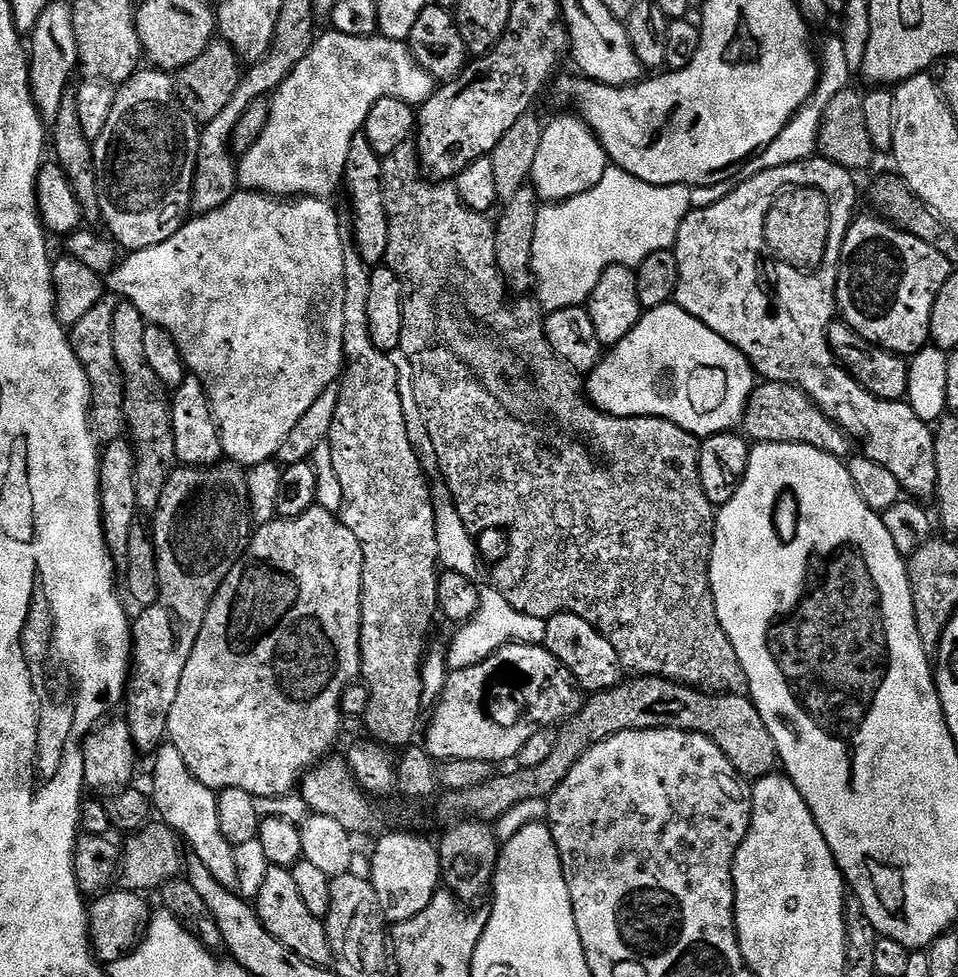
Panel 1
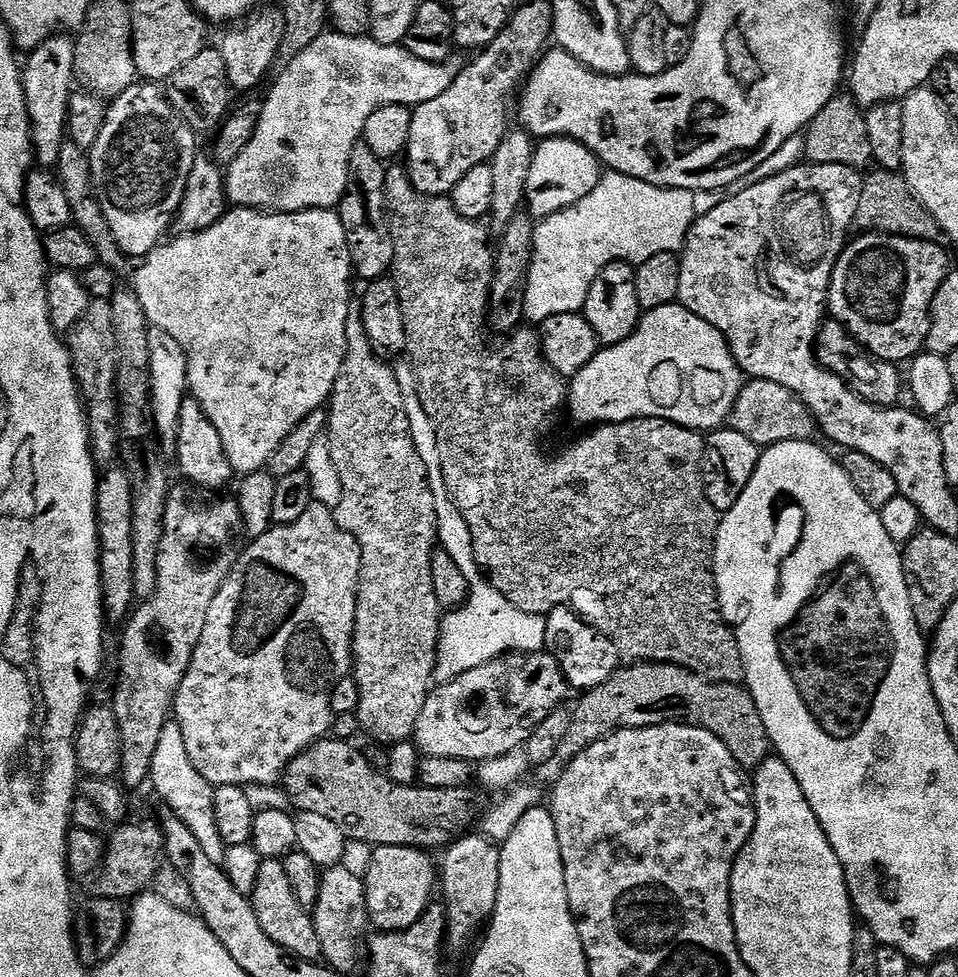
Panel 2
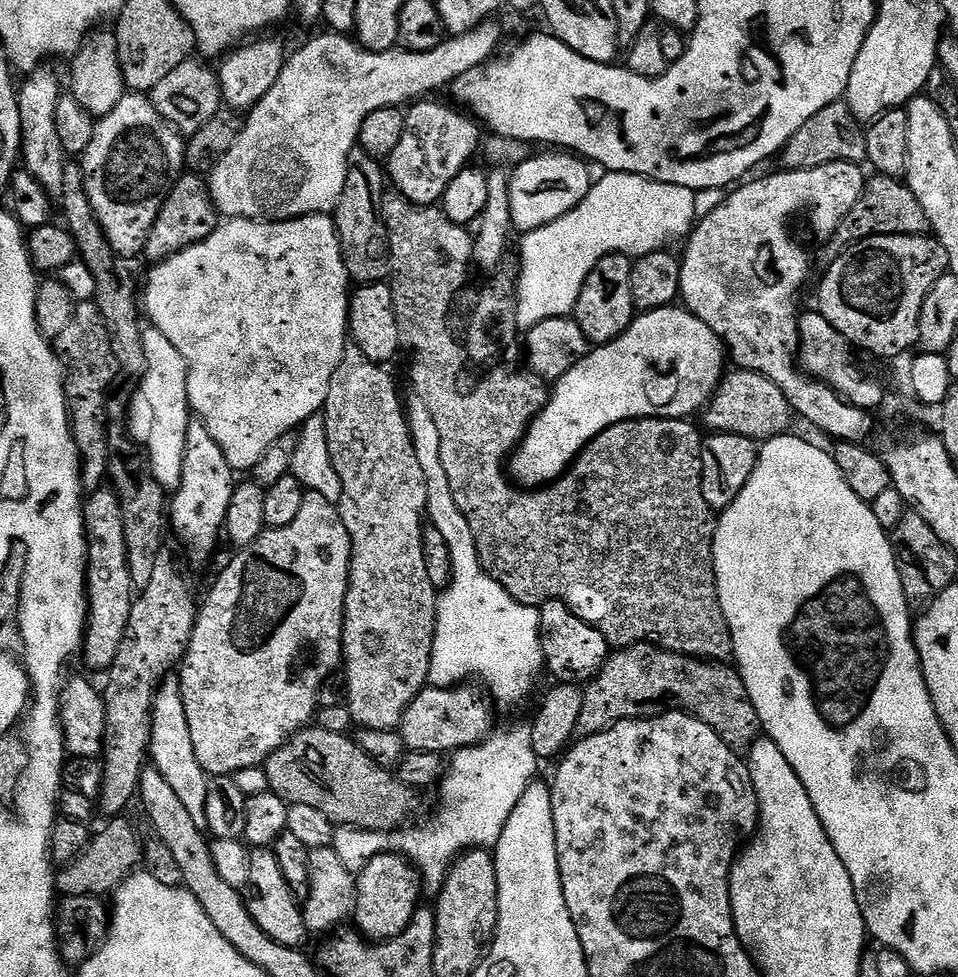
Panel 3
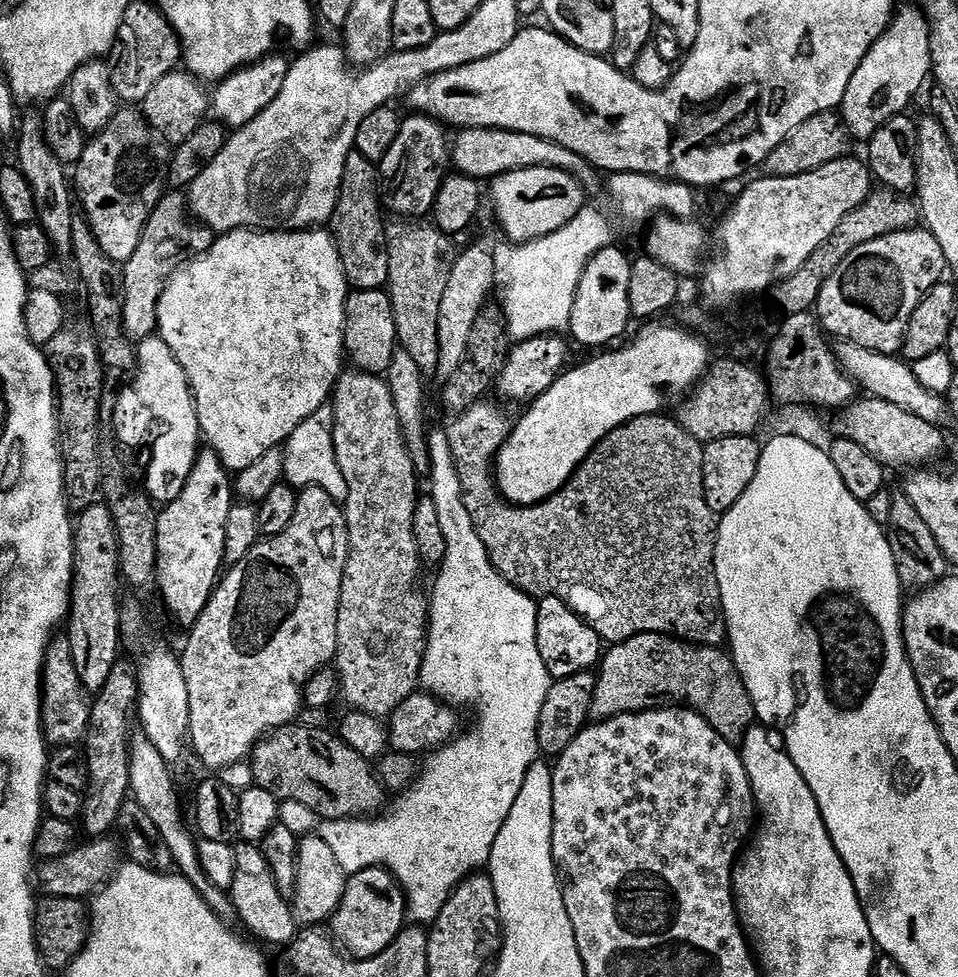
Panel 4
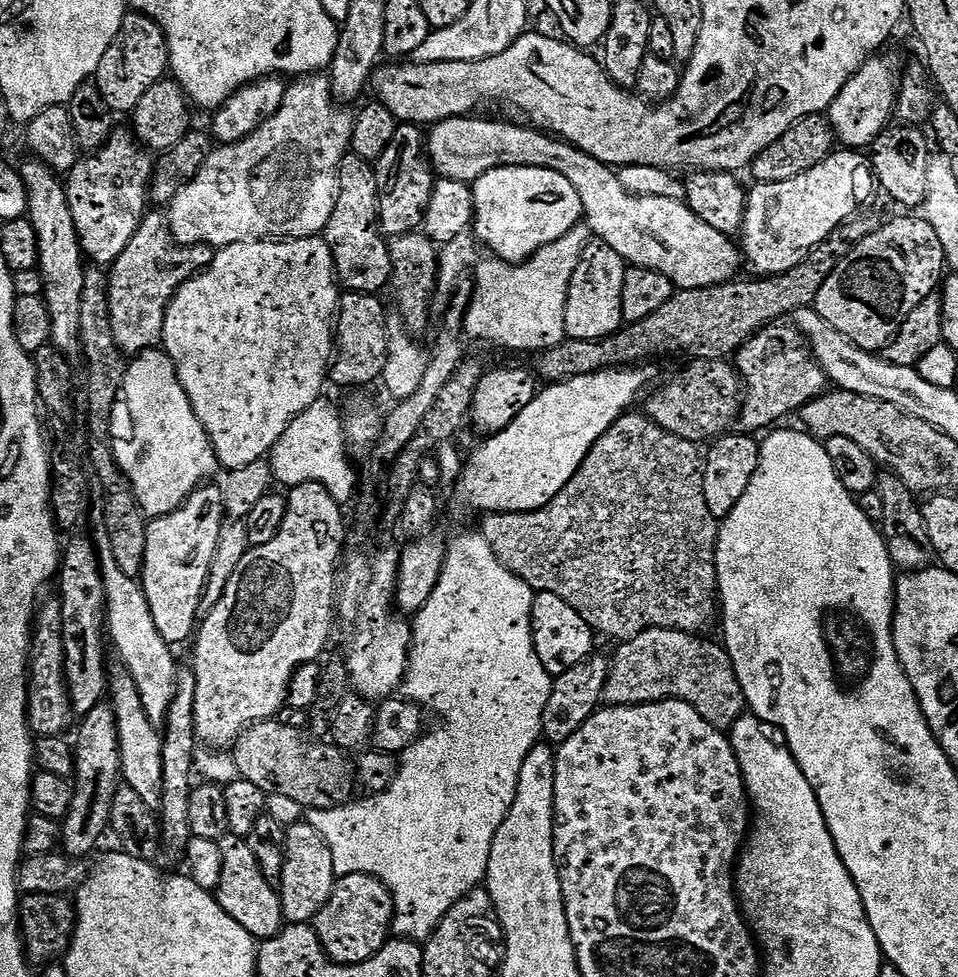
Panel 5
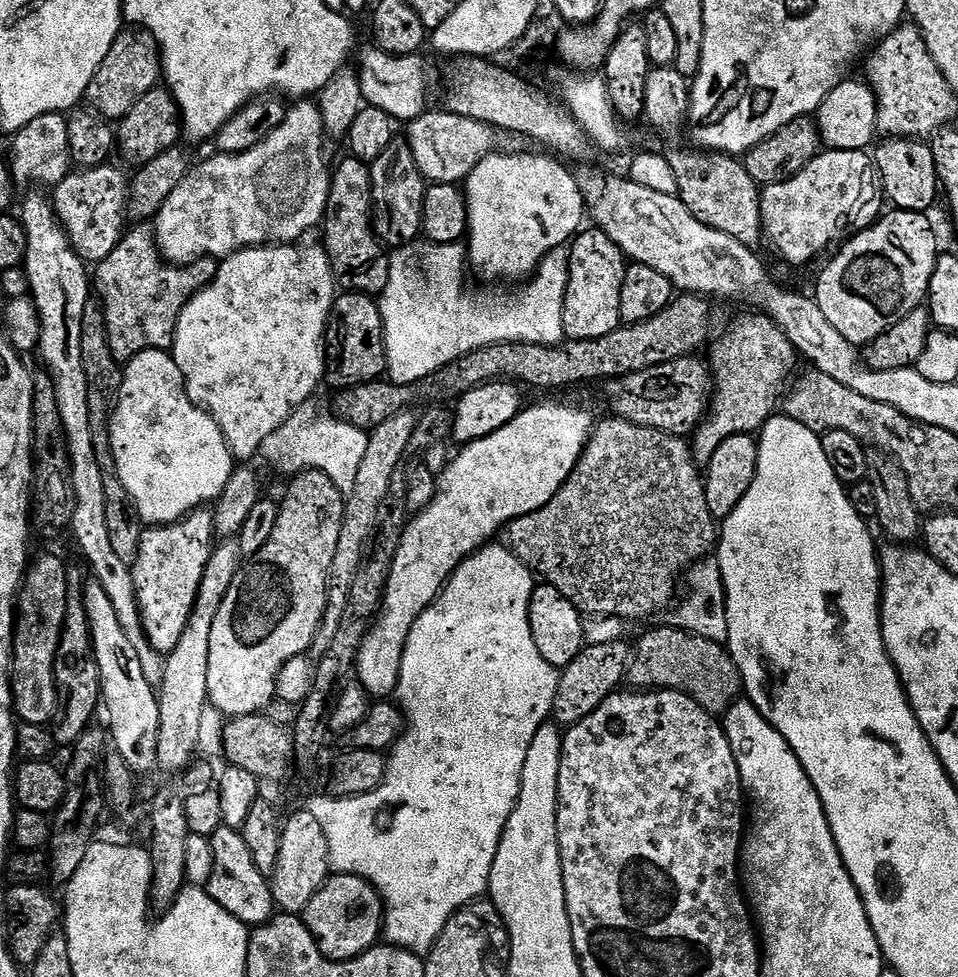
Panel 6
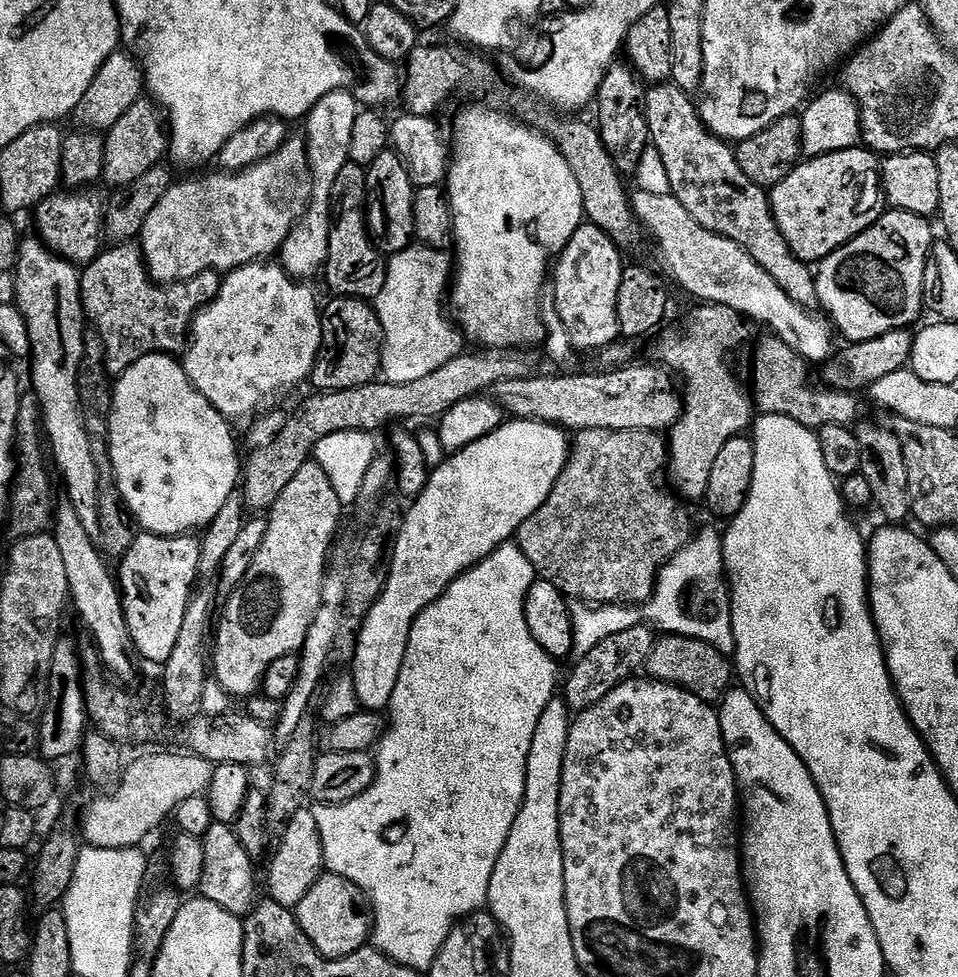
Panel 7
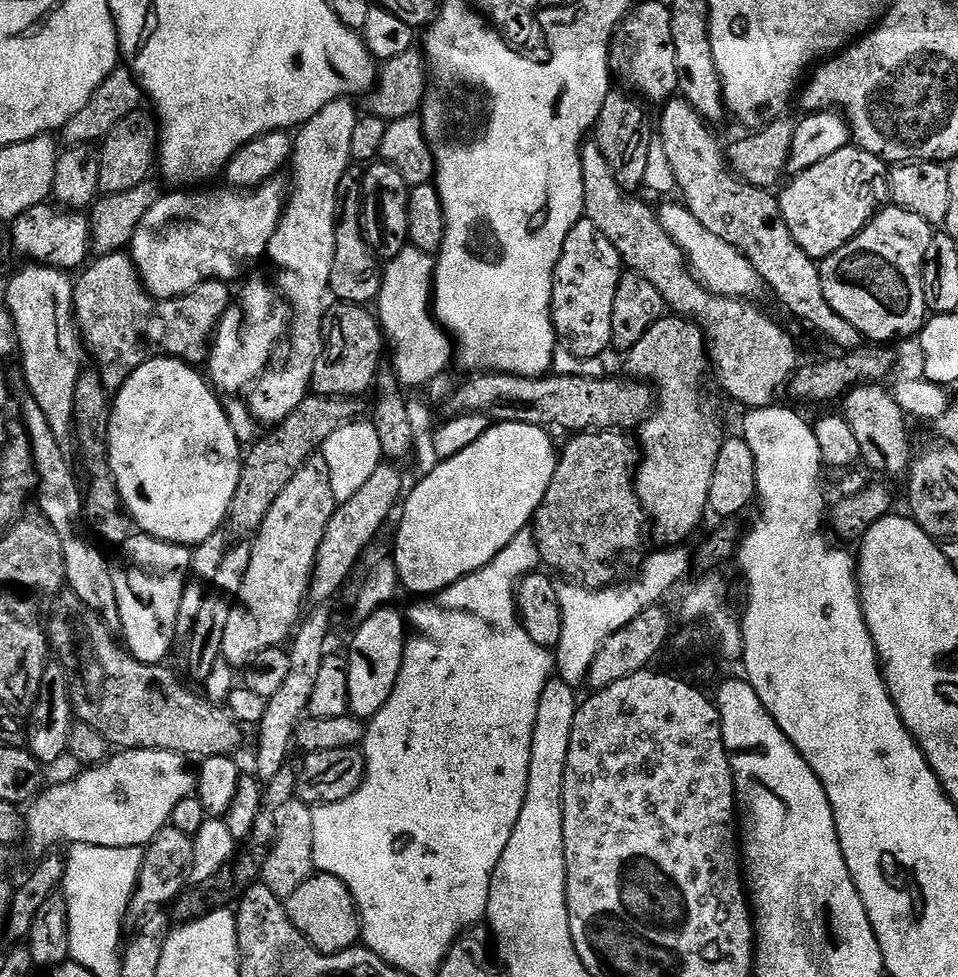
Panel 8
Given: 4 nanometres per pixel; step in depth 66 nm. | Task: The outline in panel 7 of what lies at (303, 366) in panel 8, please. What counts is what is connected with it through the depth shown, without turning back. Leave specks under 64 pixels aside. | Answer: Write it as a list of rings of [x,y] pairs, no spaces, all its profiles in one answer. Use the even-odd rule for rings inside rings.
[[[337,88],[318,106],[314,106],[306,117],[308,132],[308,161],[312,171],[312,203],[304,211],[304,216],[292,228],[286,238],[284,247],[278,253],[279,263],[287,269],[291,276],[297,278],[312,278],[316,271],[323,269],[328,263],[328,243],[332,224],[332,187],[338,179],[338,174],[349,162],[350,142],[354,135],[354,124],[358,122],[358,114],[362,106],[357,102],[356,95],[347,88]]]

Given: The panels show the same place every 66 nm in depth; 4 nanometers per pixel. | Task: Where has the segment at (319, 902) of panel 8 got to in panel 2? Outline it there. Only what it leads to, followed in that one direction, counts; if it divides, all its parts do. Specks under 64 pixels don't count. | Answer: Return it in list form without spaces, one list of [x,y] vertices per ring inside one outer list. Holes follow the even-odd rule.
[[[385,844],[373,847],[370,852],[368,869],[362,877],[364,882],[364,897],[366,898],[366,908],[370,917],[370,924],[373,929],[380,932],[401,932],[428,909],[428,905],[433,903],[435,893],[438,888],[438,864],[432,861],[427,851],[422,848],[411,848],[410,846],[386,846]]]

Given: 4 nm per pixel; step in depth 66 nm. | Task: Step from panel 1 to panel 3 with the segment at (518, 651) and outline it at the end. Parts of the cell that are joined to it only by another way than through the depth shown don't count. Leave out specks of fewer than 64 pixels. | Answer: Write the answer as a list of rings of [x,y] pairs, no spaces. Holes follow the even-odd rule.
[[[425,686],[418,698],[414,698],[414,702],[410,702],[405,710],[398,731],[407,751],[451,754],[488,739],[494,728],[492,708],[494,709],[494,704],[489,693],[480,686]]]

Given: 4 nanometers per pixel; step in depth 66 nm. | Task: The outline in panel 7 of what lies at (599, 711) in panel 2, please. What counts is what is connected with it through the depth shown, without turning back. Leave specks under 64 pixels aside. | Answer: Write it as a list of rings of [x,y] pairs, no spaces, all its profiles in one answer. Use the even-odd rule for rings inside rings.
[[[661,635],[654,650],[650,650],[646,672],[651,679],[661,680],[664,684],[677,684],[679,688],[694,693],[710,705],[723,700],[724,695],[734,684],[733,661],[718,650],[714,650],[714,646],[692,636]]]

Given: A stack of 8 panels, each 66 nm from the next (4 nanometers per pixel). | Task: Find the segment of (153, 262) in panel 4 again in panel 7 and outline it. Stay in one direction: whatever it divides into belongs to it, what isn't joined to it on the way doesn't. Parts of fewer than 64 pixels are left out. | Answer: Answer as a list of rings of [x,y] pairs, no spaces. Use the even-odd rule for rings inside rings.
[[[135,243],[108,247],[80,272],[80,293],[87,323],[100,333],[104,343],[108,374],[119,378],[143,356],[183,353],[193,318],[218,298],[222,276],[219,272],[203,272],[176,284],[158,284],[149,277],[144,254]]]

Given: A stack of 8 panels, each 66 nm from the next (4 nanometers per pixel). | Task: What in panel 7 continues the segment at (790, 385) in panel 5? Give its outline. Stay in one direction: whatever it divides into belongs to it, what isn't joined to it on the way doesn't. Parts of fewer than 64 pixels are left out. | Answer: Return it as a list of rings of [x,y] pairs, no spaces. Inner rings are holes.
[[[704,304],[696,307],[700,308],[694,309],[685,318],[684,328],[665,327],[659,333],[661,336],[660,341],[656,344],[657,357],[655,356],[655,359],[663,367],[671,370],[682,381],[684,410],[666,436],[668,445],[666,476],[667,479],[672,479],[671,487],[688,502],[703,501],[707,497],[710,486],[710,470],[714,470],[714,461],[717,460],[718,453],[722,451],[722,446],[726,446],[726,442],[730,442],[730,438],[747,433],[754,423],[753,397],[746,391],[745,385],[743,388],[736,381],[736,376],[732,373],[731,366],[728,365],[728,348],[740,348],[752,336],[751,330],[748,329],[749,321],[739,312],[730,310],[730,306]]]

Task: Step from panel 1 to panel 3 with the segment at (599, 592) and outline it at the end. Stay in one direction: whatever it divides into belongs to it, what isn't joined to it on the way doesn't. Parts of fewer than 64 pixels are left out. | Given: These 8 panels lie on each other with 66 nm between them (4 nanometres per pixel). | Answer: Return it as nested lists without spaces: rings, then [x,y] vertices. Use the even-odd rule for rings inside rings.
[[[391,194],[378,204],[378,215],[383,221],[388,237],[388,251],[392,259],[392,273],[390,283],[392,297],[394,298],[394,314],[398,318],[398,334],[400,335],[400,347],[406,353],[412,363],[412,389],[411,391],[422,402],[426,402],[434,422],[438,426],[438,434],[442,437],[442,468],[446,470],[446,478],[450,478],[450,490],[454,494],[454,502],[458,510],[470,522],[470,530],[474,534],[474,542],[478,550],[480,565],[487,568],[489,574],[508,591],[518,602],[539,606],[548,600],[560,600],[568,605],[572,612],[582,618],[590,626],[594,626],[608,639],[613,649],[630,648],[633,644],[655,644],[657,648],[664,648],[668,652],[680,652],[683,656],[696,656],[700,660],[713,662],[728,662],[733,659],[732,635],[730,626],[722,614],[722,606],[716,589],[716,571],[712,565],[712,543],[716,533],[717,513],[702,498],[702,462],[700,461],[700,449],[702,436],[696,433],[696,428],[687,419],[664,420],[660,416],[646,416],[639,420],[623,420],[614,426],[610,426],[602,434],[584,447],[583,452],[568,465],[568,471],[564,475],[545,484],[543,488],[525,490],[517,486],[510,479],[510,472],[506,465],[509,463],[510,454],[520,446],[524,434],[528,430],[533,418],[547,406],[550,388],[540,377],[535,376],[531,370],[524,372],[520,368],[491,369],[489,376],[484,376],[472,392],[463,392],[460,389],[460,375],[466,369],[466,353],[461,337],[456,337],[452,329],[452,307],[456,304],[456,295],[464,288],[468,280],[468,271],[473,271],[472,248],[474,236],[463,224],[450,222],[446,214],[439,207],[423,208],[417,204],[411,204],[408,199],[399,194]]]

